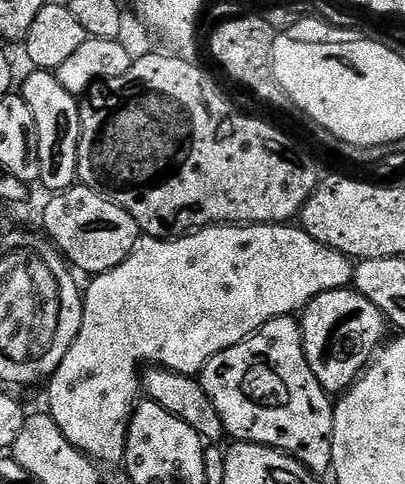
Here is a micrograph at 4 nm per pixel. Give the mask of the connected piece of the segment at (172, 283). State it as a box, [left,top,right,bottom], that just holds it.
[48,224,355,464]

